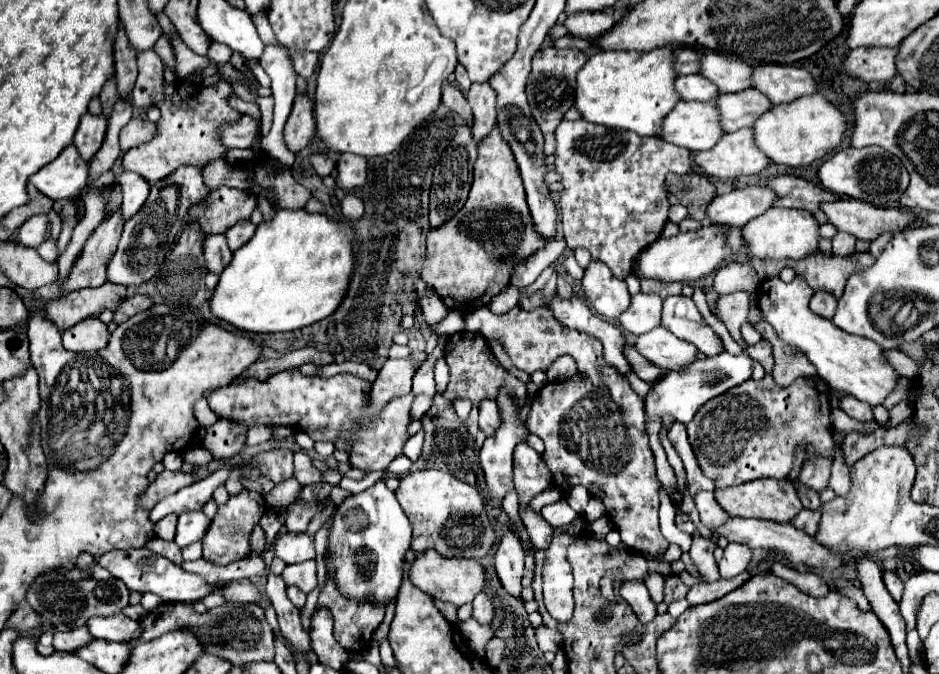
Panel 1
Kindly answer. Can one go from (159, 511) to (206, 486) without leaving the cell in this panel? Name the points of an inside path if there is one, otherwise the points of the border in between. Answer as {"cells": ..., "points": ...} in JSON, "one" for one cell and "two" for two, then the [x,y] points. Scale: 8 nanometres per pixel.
{"cells":"one","points":[[183,497]]}

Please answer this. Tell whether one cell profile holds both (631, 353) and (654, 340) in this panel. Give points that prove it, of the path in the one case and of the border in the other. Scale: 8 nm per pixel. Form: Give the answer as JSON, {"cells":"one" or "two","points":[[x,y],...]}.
{"cells":"two","points":[[634,346],[640,351],[640,354],[643,354],[650,362],[655,363],[656,366],[659,366],[660,368],[662,368],[662,370],[667,371]]}

